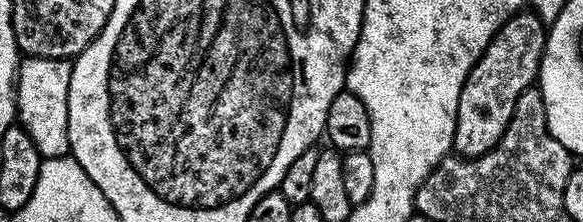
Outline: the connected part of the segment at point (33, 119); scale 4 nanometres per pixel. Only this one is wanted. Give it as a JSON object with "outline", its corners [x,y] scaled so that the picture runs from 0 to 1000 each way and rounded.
{"outline":[[[53,248],[27,306],[27,536],[50,599],[74,716],[120,694],[117,635],[117,383],[123,365],[118,266],[77,266]]]}

